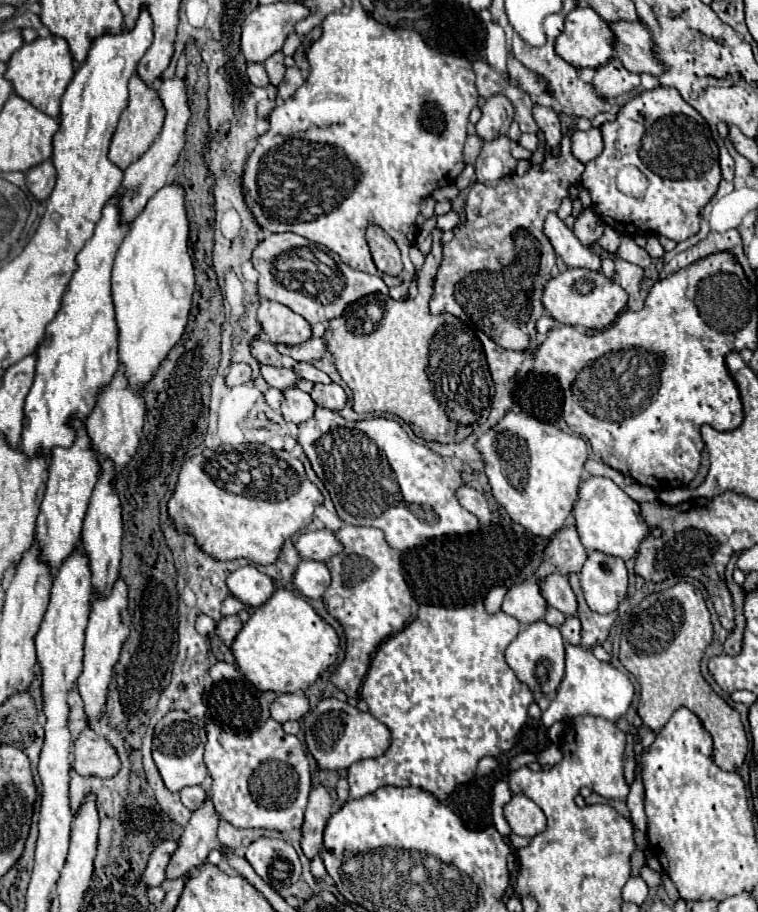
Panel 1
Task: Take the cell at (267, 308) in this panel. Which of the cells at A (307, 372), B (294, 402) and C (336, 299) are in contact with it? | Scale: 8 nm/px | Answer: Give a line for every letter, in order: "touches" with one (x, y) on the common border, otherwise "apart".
A: apart
B: apart
C: touches (287, 308)

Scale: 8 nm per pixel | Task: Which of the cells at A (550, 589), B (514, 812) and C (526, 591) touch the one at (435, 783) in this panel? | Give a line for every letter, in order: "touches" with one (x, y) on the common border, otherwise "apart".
A: apart
B: apart
C: touches (511, 616)

